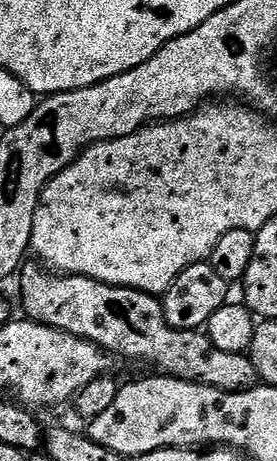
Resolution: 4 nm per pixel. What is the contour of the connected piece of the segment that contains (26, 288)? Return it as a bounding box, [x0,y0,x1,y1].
[17,260,259,390]

